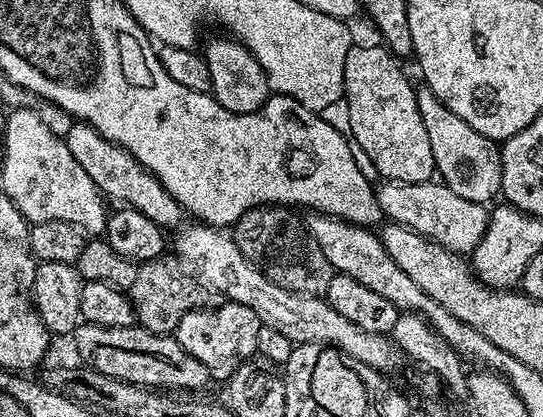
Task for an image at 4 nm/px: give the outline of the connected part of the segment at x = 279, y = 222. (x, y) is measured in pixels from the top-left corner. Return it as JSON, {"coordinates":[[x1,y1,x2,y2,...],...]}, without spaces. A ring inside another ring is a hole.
{"coordinates":[[267,207,258,208,240,216,240,220,232,227,234,243,240,248,240,252,244,252,244,256,250,263,264,270,270,279,280,284,280,288,288,288,292,292,300,292,308,296,325,295,328,284,334,279,335,272,328,264,324,252,320,252,320,244,316,244,305,221,301,217,298,219,294,214,297,213,290,208]]}

